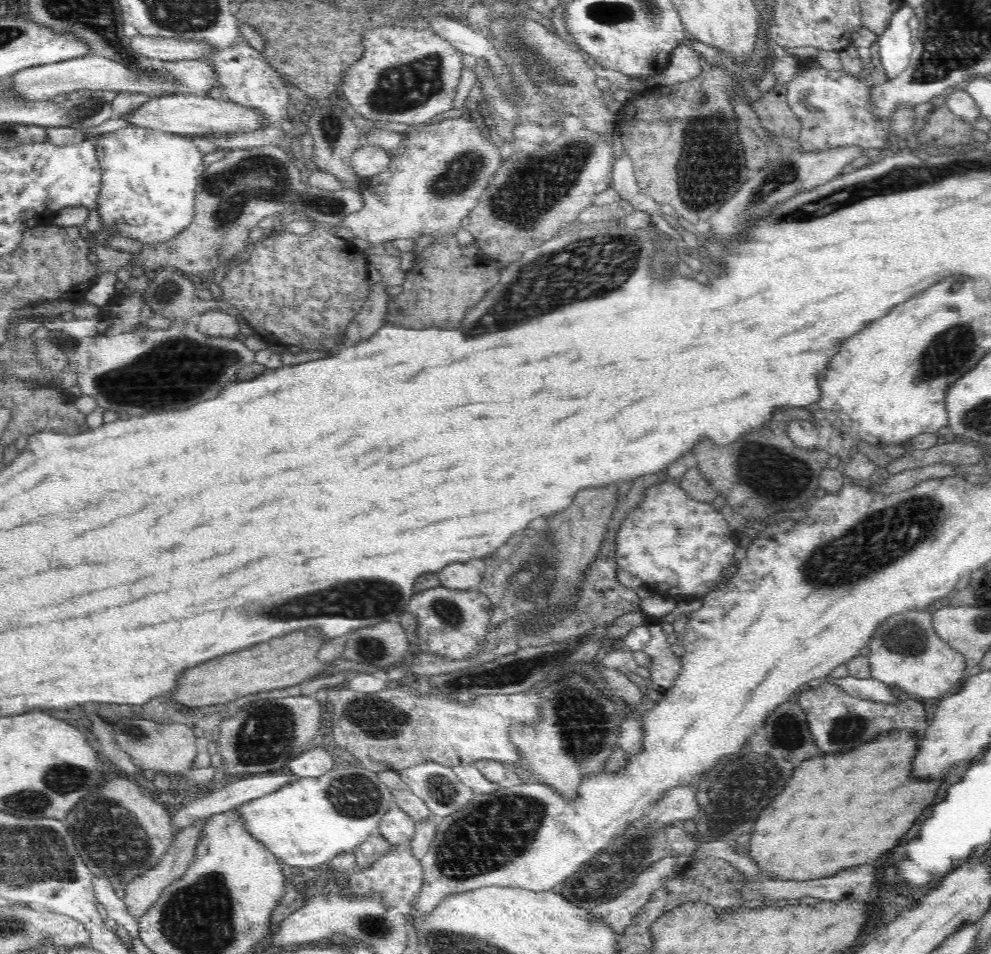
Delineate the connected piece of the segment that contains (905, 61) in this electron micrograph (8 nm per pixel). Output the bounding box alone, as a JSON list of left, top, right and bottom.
[877,3,914,80]

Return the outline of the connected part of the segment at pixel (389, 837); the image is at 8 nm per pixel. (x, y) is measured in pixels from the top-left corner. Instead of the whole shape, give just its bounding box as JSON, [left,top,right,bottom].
[377,806,416,846]

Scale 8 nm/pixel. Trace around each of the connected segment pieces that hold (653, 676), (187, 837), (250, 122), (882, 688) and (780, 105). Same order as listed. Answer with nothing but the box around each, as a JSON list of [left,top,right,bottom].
[[643,615,682,691],[123,822,205,919],[125,93,264,135],[824,675,903,704],[750,82,802,139]]

